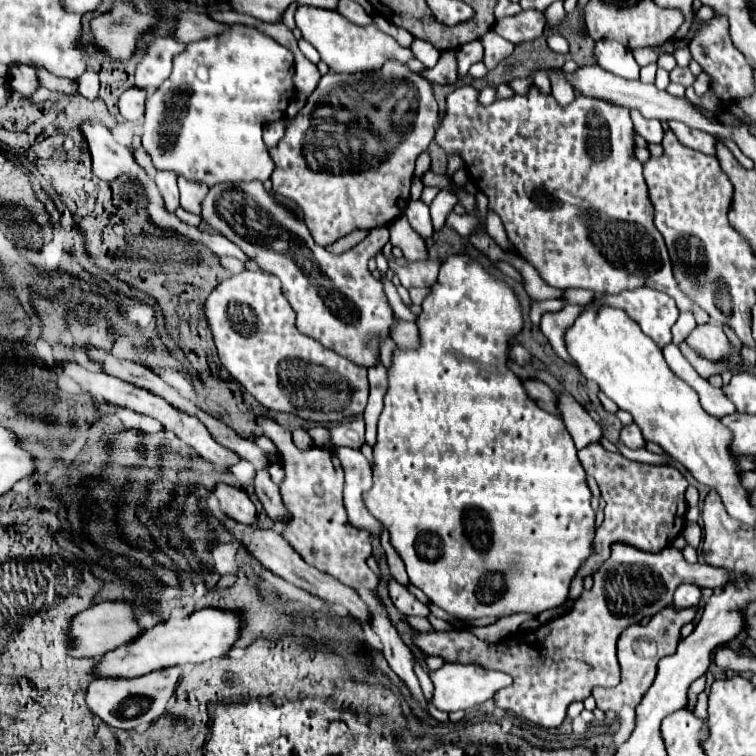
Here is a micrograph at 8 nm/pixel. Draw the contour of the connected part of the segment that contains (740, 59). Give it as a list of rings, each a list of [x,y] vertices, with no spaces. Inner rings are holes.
[[[697,12],[691,14],[691,26],[695,28],[695,36],[689,44],[691,56],[701,64],[701,68],[711,76],[711,90],[721,102],[737,102],[741,98],[747,98],[755,92],[753,84],[753,70],[747,62],[747,58],[733,46],[729,35],[729,22],[725,16],[714,15],[711,20],[697,18]]]

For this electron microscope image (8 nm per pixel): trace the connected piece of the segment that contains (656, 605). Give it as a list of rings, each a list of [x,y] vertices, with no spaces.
[[[615,544],[611,546],[611,558],[595,572],[593,588],[577,598],[573,610],[536,630],[517,632],[499,642],[479,640],[469,630],[415,630],[413,644],[425,656],[439,656],[445,662],[479,662],[479,666],[487,666],[487,670],[511,674],[513,684],[495,692],[495,706],[511,710],[537,726],[557,728],[565,720],[571,702],[583,702],[595,686],[615,686],[619,682],[615,644],[627,626],[667,608],[679,584],[721,588],[731,578],[733,576],[721,568],[689,564],[675,546],[651,554],[629,544]]]

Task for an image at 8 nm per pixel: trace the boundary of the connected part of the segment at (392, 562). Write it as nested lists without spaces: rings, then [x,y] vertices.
[[[384,531],[380,536],[380,542],[386,554],[387,563],[392,576],[403,586],[407,587],[409,578],[405,570],[405,566],[395,549],[390,544],[390,535],[388,531]]]

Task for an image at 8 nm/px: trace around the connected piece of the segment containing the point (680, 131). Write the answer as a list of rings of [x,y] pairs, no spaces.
[[[669,120],[667,126],[673,130],[673,134],[677,134],[677,140],[685,146],[691,146],[693,150],[699,150],[699,152],[705,152],[705,154],[715,154],[715,148],[713,148],[713,136],[709,136],[707,132],[699,132],[699,130],[693,130],[681,122],[673,122]]]

